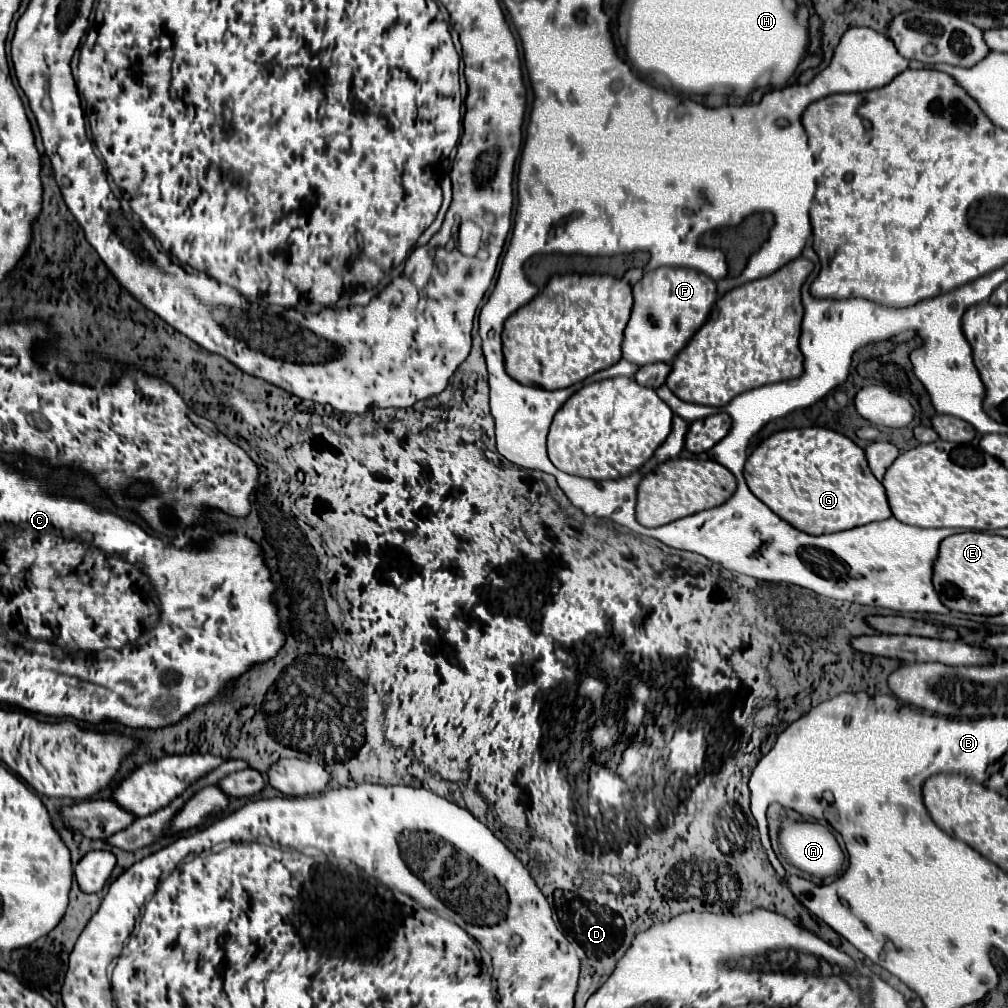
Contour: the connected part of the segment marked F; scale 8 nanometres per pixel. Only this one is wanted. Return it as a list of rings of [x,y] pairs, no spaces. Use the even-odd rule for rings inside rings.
[[[658,267],[654,271],[646,271],[644,277],[634,285],[634,307],[624,329],[622,357],[638,367],[656,361],[670,363],[688,343],[690,335],[704,325],[716,299],[716,283],[708,279],[708,275],[694,269]]]

